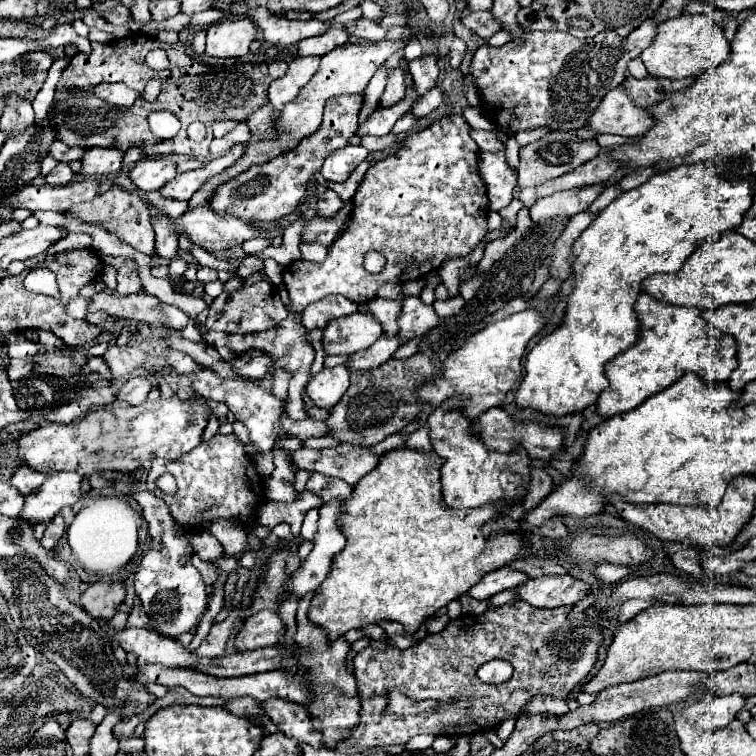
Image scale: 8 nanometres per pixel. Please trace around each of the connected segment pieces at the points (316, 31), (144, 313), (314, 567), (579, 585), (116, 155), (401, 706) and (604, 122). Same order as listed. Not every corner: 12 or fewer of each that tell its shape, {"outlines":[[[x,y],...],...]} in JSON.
{"outlines":[[[254,8],[264,40],[292,46],[322,36],[332,20],[288,20]],[[94,294],[88,312],[186,328],[186,314],[144,294]],[[344,502],[320,508],[318,534],[306,562],[286,584],[304,596],[316,590],[346,546]],[[540,576],[514,588],[536,608],[572,606],[588,584],[566,576]],[[92,148],[86,176],[110,176],[122,168],[124,150]],[[392,692],[388,712],[398,716],[420,714],[434,708],[432,700],[410,700]],[[610,90],[588,126],[598,134],[644,136],[652,114]]]}

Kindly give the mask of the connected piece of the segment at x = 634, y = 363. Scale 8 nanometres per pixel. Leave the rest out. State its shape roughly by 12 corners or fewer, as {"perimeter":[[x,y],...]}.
{"perimeter":[[640,294],[634,348],[604,368],[598,414],[628,412],[682,378],[726,382],[736,340],[704,310]]}

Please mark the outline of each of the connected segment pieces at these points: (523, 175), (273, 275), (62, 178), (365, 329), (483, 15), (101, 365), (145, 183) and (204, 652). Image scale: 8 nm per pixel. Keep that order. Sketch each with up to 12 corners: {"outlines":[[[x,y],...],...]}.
{"outlines":[[[550,132],[520,150],[518,186],[540,186],[598,154],[596,140]],[[272,258],[264,260],[264,271],[274,286],[283,282],[283,267]],[[60,162],[46,182],[52,186],[66,186],[74,178],[72,168]],[[374,314],[330,320],[326,354],[354,354],[382,336]],[[466,10],[460,22],[488,40],[502,30],[490,10]],[[88,356],[82,366],[86,372],[100,372],[112,376],[106,362],[98,356]],[[148,158],[130,170],[144,192],[160,190],[176,176],[170,158]],[[240,604],[224,622],[216,622],[198,656],[222,656],[240,618]]]}

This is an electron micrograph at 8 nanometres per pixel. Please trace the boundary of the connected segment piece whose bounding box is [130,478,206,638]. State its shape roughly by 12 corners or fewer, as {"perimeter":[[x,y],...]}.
{"perimeter":[[132,480],[152,548],[134,574],[148,628],[176,638],[206,586],[162,498]]}

